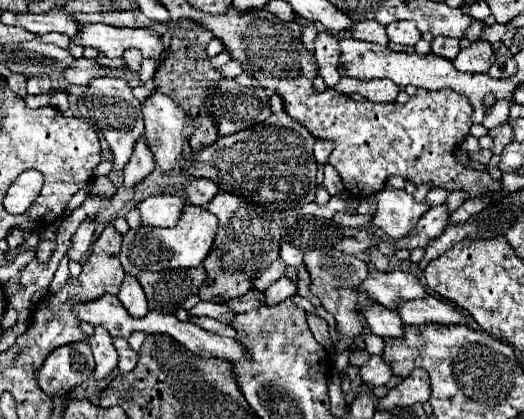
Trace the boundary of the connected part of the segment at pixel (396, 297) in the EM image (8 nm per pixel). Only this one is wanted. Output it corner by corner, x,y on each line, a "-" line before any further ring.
371,268
369,278
361,284
363,292
369,292
385,308
397,310
403,300
425,298
427,290
413,274
385,274

